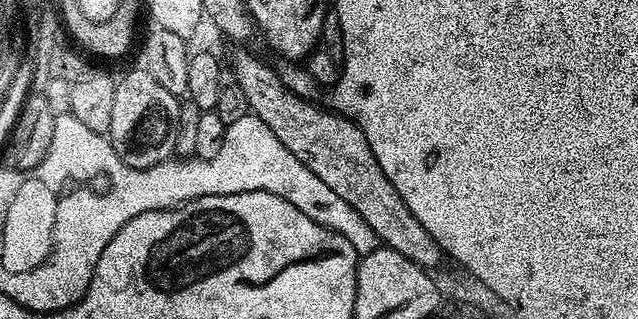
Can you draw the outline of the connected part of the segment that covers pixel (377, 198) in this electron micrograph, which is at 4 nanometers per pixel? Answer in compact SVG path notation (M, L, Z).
M237 52L233 56L231 65L233 77L237 80L239 90L247 97L247 106L252 115L258 116L311 170L322 182L327 182L343 202L348 202L371 230L375 230L378 241L384 247L403 254L420 268L433 270L440 260L443 260L441 247L423 230L419 218L407 210L407 202L399 198L399 190L391 186L387 174L383 174L383 166L375 162L375 154L365 137L365 131L348 115L336 116L333 112L324 112L313 104L308 104L301 96L296 96L287 85L281 81L281 76L269 64L264 64L257 56L249 52Z

